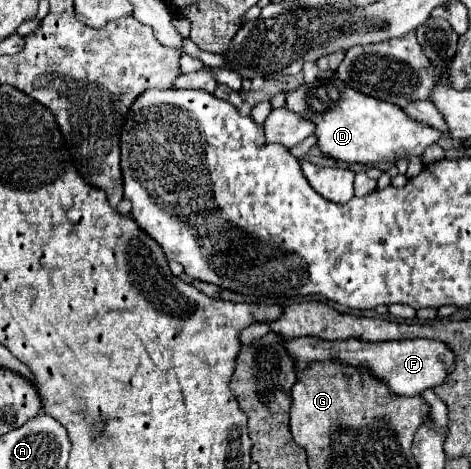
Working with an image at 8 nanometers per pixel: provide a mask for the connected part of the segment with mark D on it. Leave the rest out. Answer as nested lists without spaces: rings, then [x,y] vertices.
[[[339,76],[323,80],[317,78],[315,82],[303,84],[297,90],[289,92],[287,108],[293,108],[293,112],[301,116],[305,114],[305,118],[317,124],[315,134],[319,138],[319,148],[323,154],[351,164],[385,164],[405,158],[411,170],[417,172],[417,168],[423,170],[425,166],[425,150],[441,138],[441,132],[431,126],[419,124],[417,120],[411,120],[399,106],[353,90]]]

